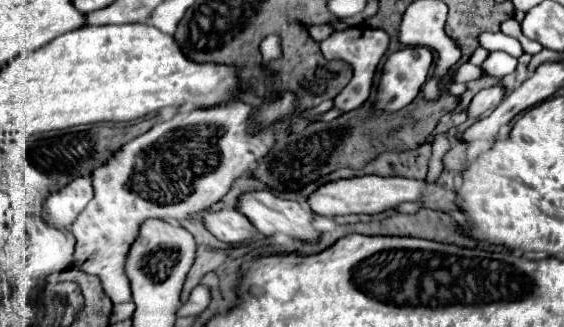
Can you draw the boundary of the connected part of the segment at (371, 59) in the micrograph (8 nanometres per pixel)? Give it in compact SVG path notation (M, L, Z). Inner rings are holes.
M352 27L347 30L339 30L321 42L321 52L327 60L345 60L353 68L351 82L339 92L339 96L335 96L335 108L339 108L341 112L351 112L351 110L359 108L369 98L377 64L385 56L389 42L391 42L391 38L385 30L373 30L370 27Z

